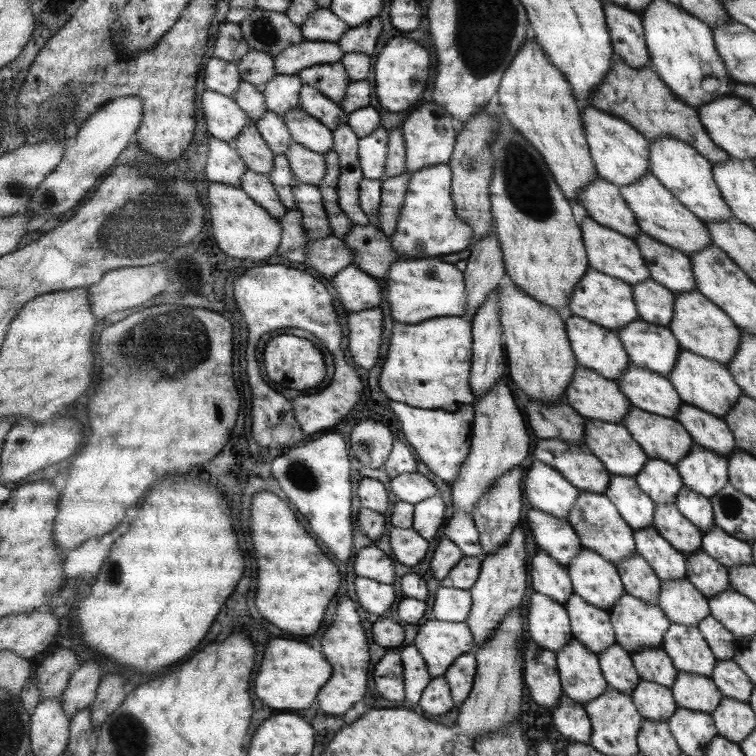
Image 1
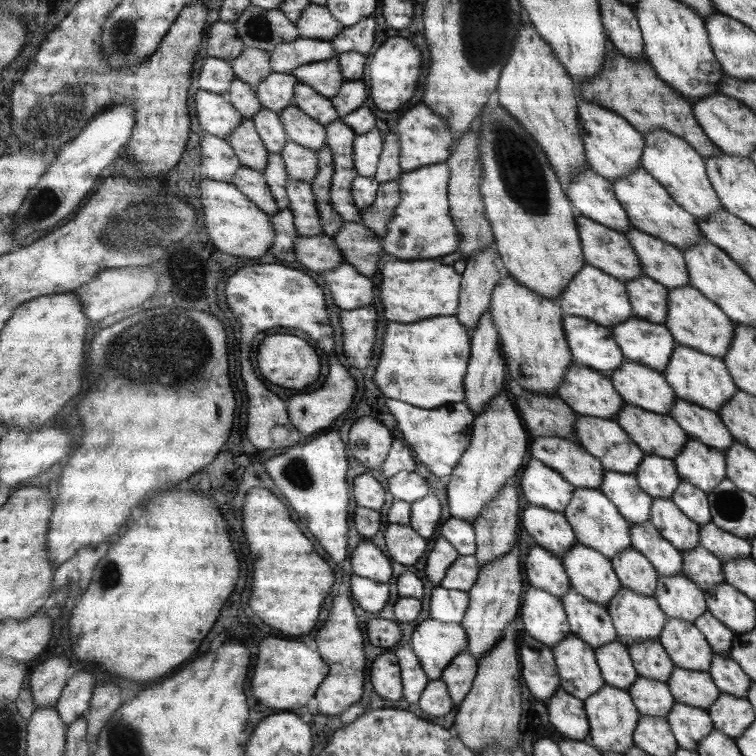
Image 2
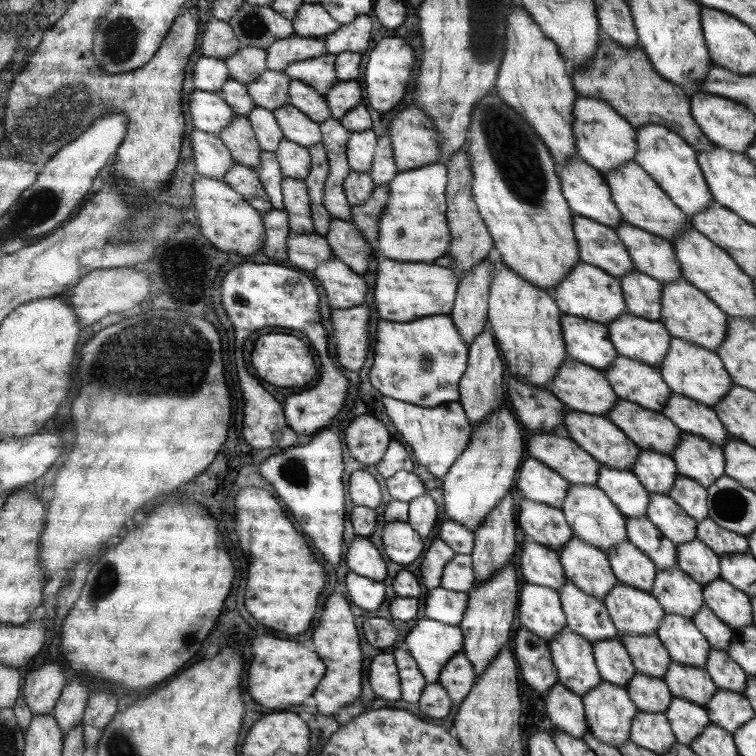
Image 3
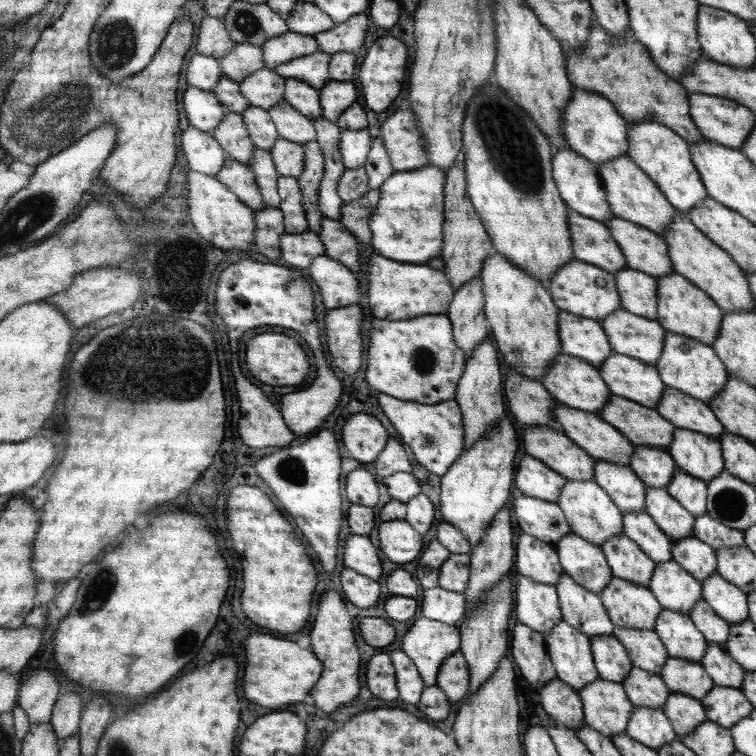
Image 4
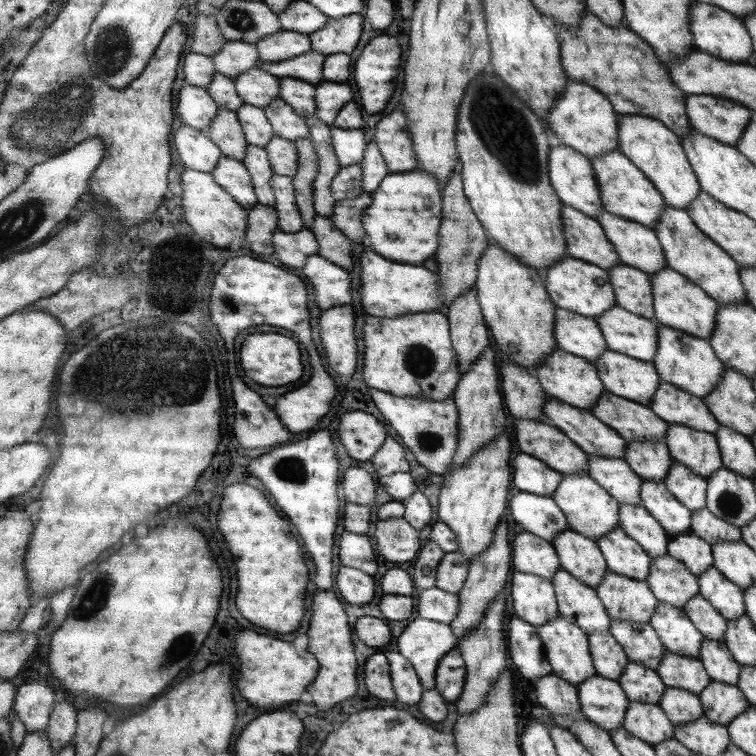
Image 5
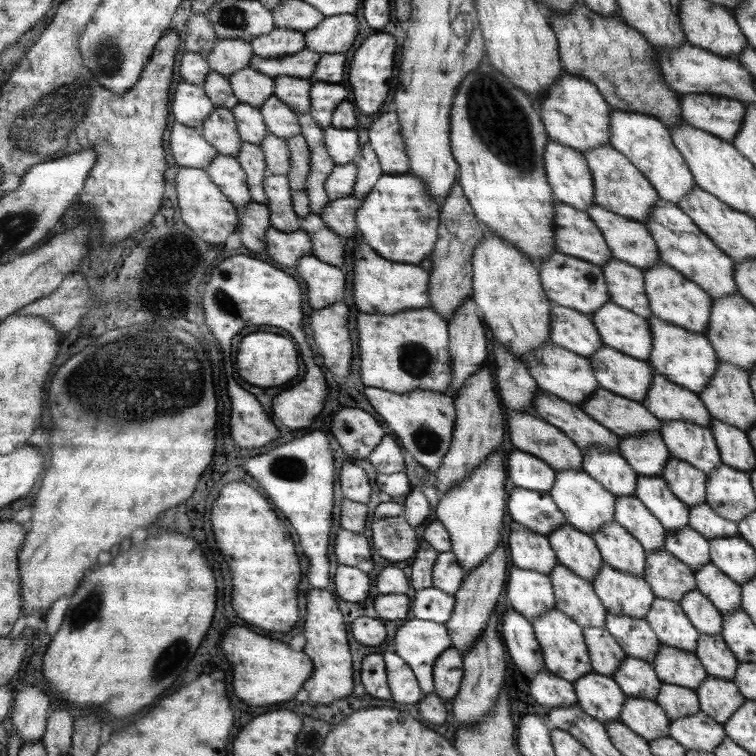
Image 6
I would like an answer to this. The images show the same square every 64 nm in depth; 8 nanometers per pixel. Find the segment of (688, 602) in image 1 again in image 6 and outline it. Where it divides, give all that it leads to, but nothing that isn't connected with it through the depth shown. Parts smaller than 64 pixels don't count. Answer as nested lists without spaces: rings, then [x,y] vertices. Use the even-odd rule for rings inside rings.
[[[664,548],[647,555],[644,577],[651,583],[656,598],[666,598],[678,604],[698,585],[695,571]]]

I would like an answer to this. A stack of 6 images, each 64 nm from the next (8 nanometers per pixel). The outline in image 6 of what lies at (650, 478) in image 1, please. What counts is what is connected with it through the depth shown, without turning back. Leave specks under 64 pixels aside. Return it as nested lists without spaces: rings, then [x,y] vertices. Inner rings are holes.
[[[650,431],[622,437],[619,453],[635,469],[636,474],[661,476],[671,458],[670,448],[661,436],[661,431]]]

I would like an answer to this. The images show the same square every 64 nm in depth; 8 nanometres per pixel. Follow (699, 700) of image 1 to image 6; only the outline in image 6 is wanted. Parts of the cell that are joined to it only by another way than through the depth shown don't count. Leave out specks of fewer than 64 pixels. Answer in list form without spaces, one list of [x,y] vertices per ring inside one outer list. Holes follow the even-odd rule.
[[[664,644],[653,666],[663,683],[676,683],[676,686],[688,687],[693,691],[700,688],[709,673],[702,660],[692,651]]]

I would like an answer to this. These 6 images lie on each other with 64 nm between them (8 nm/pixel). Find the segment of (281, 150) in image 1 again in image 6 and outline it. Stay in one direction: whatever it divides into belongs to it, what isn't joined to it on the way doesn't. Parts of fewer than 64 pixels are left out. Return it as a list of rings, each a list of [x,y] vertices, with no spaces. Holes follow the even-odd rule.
[[[238,103],[231,111],[235,115],[240,138],[260,146],[270,132],[267,130],[267,122],[264,121],[263,112],[259,107],[250,106],[248,103]]]

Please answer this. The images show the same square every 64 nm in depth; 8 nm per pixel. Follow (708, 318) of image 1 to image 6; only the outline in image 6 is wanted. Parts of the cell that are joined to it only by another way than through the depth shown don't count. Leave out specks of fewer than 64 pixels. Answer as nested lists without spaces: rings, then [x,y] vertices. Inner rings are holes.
[[[656,261],[650,269],[642,271],[644,282],[647,283],[647,296],[651,302],[652,315],[685,330],[705,334],[711,316],[711,295],[699,283],[692,282],[664,261]]]

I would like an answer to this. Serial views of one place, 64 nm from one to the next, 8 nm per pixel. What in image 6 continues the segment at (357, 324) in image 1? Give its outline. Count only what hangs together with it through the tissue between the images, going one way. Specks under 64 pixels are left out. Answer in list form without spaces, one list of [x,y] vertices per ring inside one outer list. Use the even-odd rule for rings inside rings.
[[[336,302],[324,310],[318,310],[310,318],[310,330],[314,336],[314,344],[318,348],[318,354],[324,360],[324,366],[334,374],[334,376],[348,376],[350,372],[350,360],[352,360],[352,340],[350,340],[350,330],[346,328],[348,324],[348,305]]]

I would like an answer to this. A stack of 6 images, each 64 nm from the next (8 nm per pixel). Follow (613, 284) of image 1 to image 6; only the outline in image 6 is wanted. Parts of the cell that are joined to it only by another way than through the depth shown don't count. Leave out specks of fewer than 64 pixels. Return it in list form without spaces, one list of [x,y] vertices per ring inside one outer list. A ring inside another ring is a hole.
[[[554,251],[540,264],[540,278],[543,278],[544,290],[552,302],[590,316],[602,305],[611,300],[611,292],[607,286],[607,276],[603,268],[584,259]]]

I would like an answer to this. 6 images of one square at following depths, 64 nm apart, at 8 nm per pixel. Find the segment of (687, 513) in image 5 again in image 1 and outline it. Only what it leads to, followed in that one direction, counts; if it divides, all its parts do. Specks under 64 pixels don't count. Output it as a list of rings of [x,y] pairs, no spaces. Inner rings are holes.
[[[674,503],[656,505],[653,525],[673,547],[686,556],[703,548],[703,531],[684,517]]]

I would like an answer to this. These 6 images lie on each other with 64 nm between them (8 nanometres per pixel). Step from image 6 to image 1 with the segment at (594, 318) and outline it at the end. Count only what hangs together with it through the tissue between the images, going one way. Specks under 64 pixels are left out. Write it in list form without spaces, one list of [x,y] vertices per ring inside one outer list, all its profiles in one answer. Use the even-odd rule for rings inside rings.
[[[638,319],[617,333],[630,356],[631,364],[646,367],[669,379],[682,349],[669,327],[656,326]]]

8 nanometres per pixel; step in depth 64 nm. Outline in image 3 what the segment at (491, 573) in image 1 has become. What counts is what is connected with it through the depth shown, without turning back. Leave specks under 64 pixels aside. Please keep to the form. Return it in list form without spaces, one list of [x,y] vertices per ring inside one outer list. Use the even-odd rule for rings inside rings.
[[[508,562],[504,568],[494,572],[486,582],[476,584],[467,593],[470,595],[470,605],[459,627],[464,636],[463,652],[471,662],[475,664],[476,677],[484,674],[488,664],[498,656],[500,650],[510,642],[510,628],[512,618],[516,614],[518,602],[518,576],[516,576],[516,564]]]

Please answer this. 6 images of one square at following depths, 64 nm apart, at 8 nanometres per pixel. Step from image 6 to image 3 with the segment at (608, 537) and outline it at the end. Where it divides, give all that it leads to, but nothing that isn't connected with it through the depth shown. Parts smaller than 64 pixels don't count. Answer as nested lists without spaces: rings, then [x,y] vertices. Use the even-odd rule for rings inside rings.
[[[628,539],[612,546],[608,550],[611,569],[618,576],[620,583],[636,587],[651,593],[655,588],[655,578],[658,568],[648,555]]]

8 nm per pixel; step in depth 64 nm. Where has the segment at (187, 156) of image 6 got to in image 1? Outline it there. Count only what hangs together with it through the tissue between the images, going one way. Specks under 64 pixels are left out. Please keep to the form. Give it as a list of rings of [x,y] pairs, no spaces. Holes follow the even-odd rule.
[[[210,137],[210,151],[206,163],[208,181],[242,188],[240,177],[248,171],[247,163],[240,158],[233,144]]]

